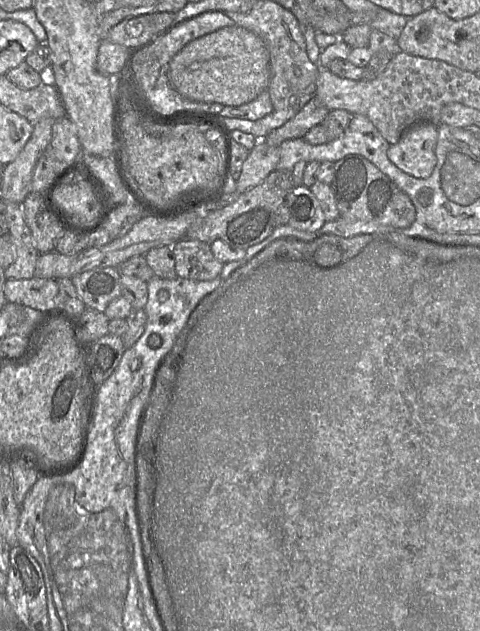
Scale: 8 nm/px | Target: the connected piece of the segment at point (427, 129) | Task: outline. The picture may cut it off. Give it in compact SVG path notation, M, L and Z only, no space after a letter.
M429 122L414 124L402 134L396 144L390 145L387 156L403 172L426 179L437 163L437 137L437 126Z

